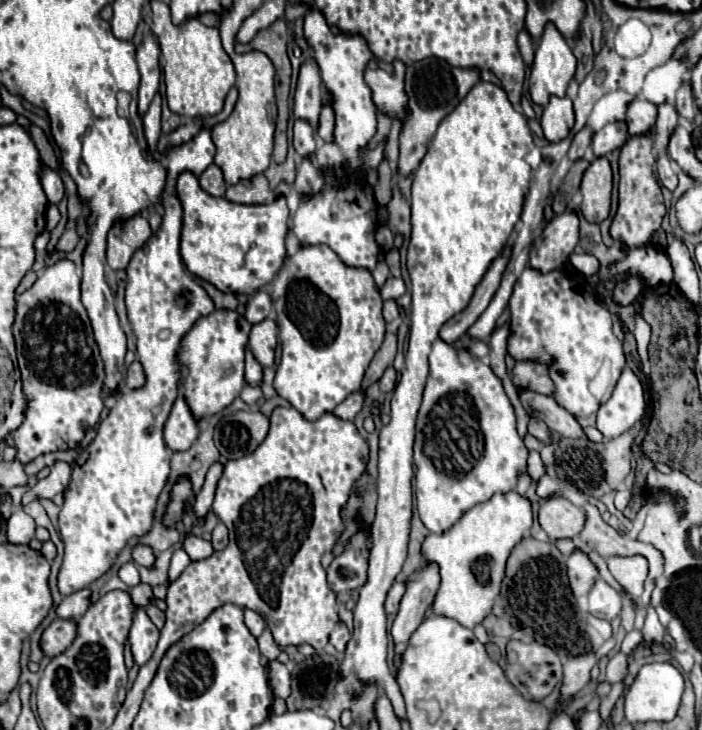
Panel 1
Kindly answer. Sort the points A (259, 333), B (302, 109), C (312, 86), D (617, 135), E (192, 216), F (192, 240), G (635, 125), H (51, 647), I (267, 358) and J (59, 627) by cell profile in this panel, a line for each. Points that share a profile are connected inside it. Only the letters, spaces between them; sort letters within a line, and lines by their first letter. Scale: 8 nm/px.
A I
B C
D
E F
G
H J

